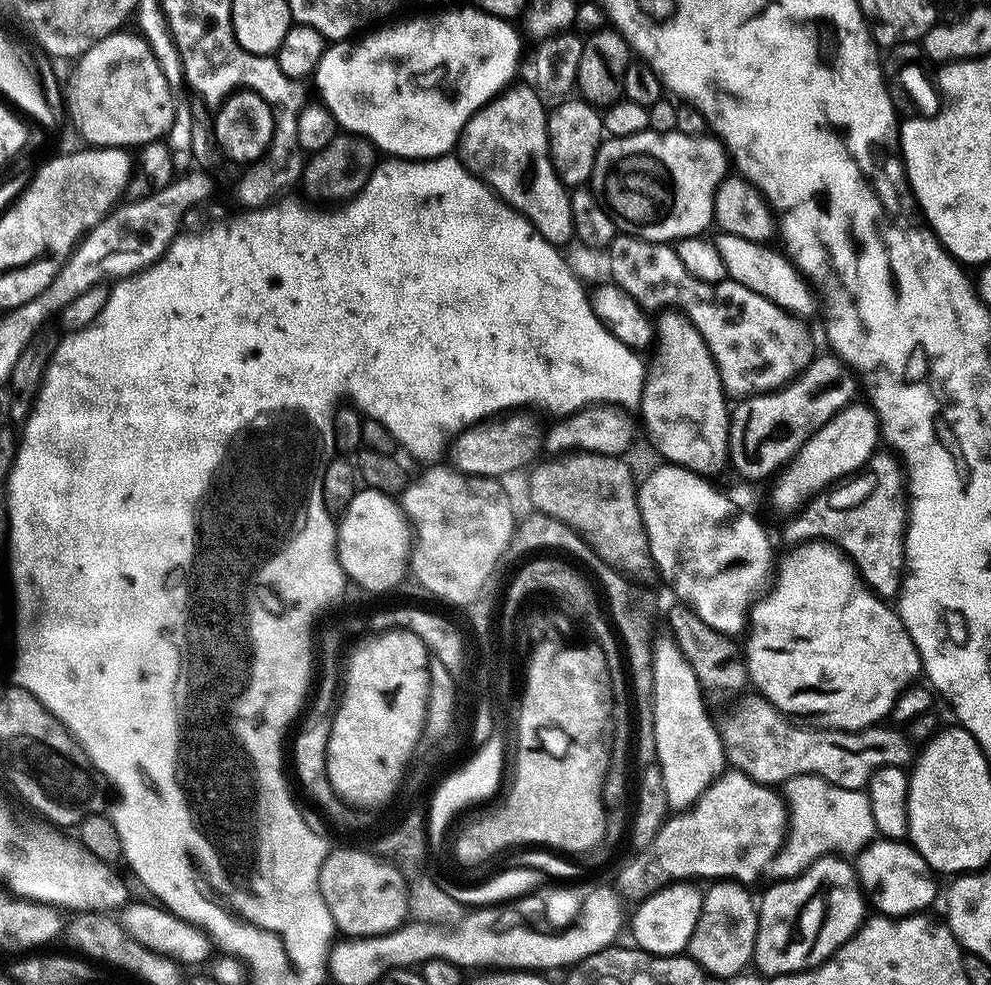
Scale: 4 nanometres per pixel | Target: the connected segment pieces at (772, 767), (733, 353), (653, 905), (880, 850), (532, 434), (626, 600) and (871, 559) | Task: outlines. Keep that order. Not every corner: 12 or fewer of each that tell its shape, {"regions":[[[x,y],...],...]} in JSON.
{"regions":[[[756,699],[723,725],[726,760],[760,784],[818,775],[867,789],[907,769],[899,727],[793,722]],[[618,234],[611,283],[674,305],[729,397],[783,388],[814,358],[797,317],[711,284],[671,243]],[[695,883],[659,888],[635,905],[635,947],[679,956],[698,926]],[[876,838],[854,860],[882,916],[936,900],[937,873],[911,843]],[[500,414],[446,448],[468,476],[505,478],[542,448],[528,416]],[[535,510],[507,555],[569,552],[596,568],[634,697],[634,756],[656,763],[652,596],[566,522]],[[899,455],[815,493],[784,528],[827,542],[881,598],[906,575]]]}

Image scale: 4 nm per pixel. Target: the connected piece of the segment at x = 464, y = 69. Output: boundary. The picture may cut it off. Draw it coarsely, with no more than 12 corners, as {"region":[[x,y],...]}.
{"region":[[475,6],[325,47],[337,129],[433,160],[517,79],[520,36]]}

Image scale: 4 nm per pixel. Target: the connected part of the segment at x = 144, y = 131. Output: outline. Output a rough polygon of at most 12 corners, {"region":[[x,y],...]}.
{"region":[[103,36],[64,100],[85,145],[167,137],[178,103],[143,36]]}

